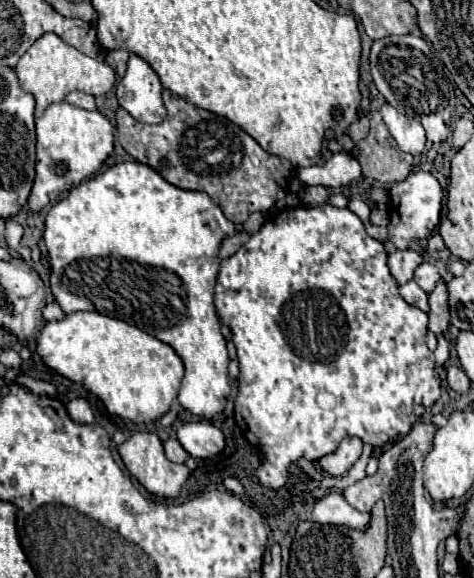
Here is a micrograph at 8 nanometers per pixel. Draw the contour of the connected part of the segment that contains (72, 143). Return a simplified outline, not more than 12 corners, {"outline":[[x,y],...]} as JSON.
{"outline":[[54,103],[36,119],[38,213],[114,151],[100,111]]}

